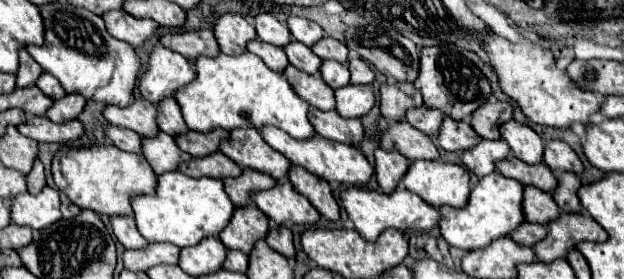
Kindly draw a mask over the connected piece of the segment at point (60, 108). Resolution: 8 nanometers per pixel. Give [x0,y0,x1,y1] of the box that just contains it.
[46,93,86,123]

